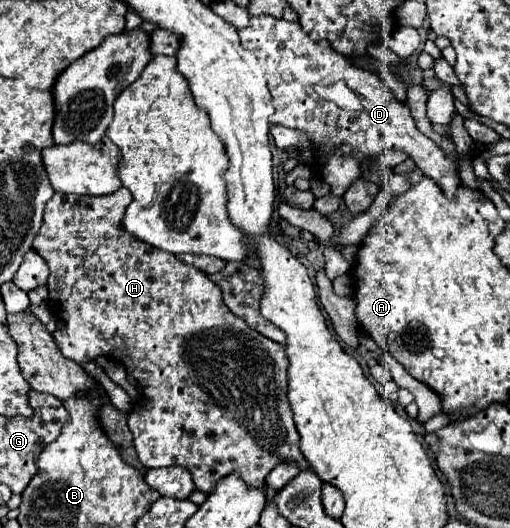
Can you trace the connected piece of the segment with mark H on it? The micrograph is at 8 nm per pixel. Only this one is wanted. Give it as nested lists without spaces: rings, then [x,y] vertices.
[[[120,188],[108,196],[78,196],[78,194],[54,194],[50,198],[50,202],[46,204],[44,210],[44,222],[40,232],[34,238],[32,248],[46,260],[48,268],[50,268],[50,276],[48,276],[48,290],[50,290],[50,298],[48,298],[48,306],[52,306],[52,310],[58,310],[58,316],[62,318],[64,326],[58,328],[54,332],[54,342],[58,344],[60,352],[78,362],[78,364],[86,364],[90,360],[96,360],[98,356],[110,356],[122,362],[122,366],[126,368],[128,374],[132,374],[140,388],[140,400],[134,404],[132,412],[128,414],[128,426],[134,434],[134,446],[138,452],[138,458],[144,466],[148,468],[162,468],[162,466],[174,466],[180,464],[184,468],[190,470],[192,480],[196,484],[198,490],[212,494],[216,484],[228,476],[228,474],[240,474],[240,478],[246,482],[246,486],[250,488],[262,488],[264,486],[264,478],[280,464],[280,462],[294,462],[300,470],[312,470],[312,466],[306,462],[306,458],[302,456],[300,448],[298,448],[298,430],[294,426],[292,420],[292,410],[290,410],[290,402],[286,398],[286,368],[288,368],[288,360],[284,354],[284,346],[276,344],[274,340],[258,334],[256,330],[252,330],[244,320],[240,320],[236,314],[232,314],[228,310],[228,306],[222,300],[222,292],[220,288],[200,270],[192,268],[192,266],[184,266],[178,258],[174,258],[170,252],[158,250],[154,246],[148,246],[146,242],[138,242],[136,238],[132,238],[132,234],[124,234],[124,230],[120,230],[120,220],[124,216],[124,210],[128,206],[128,202],[132,202],[130,190],[128,188]]]

